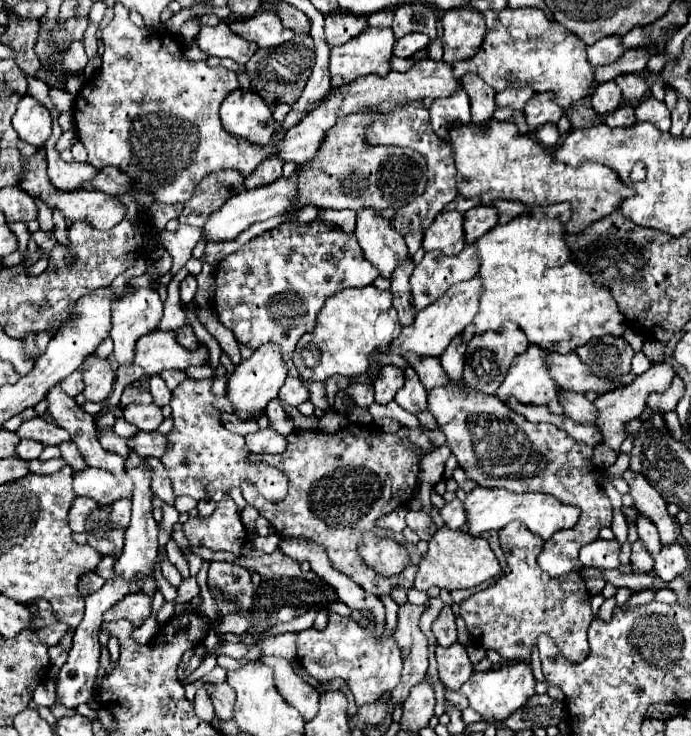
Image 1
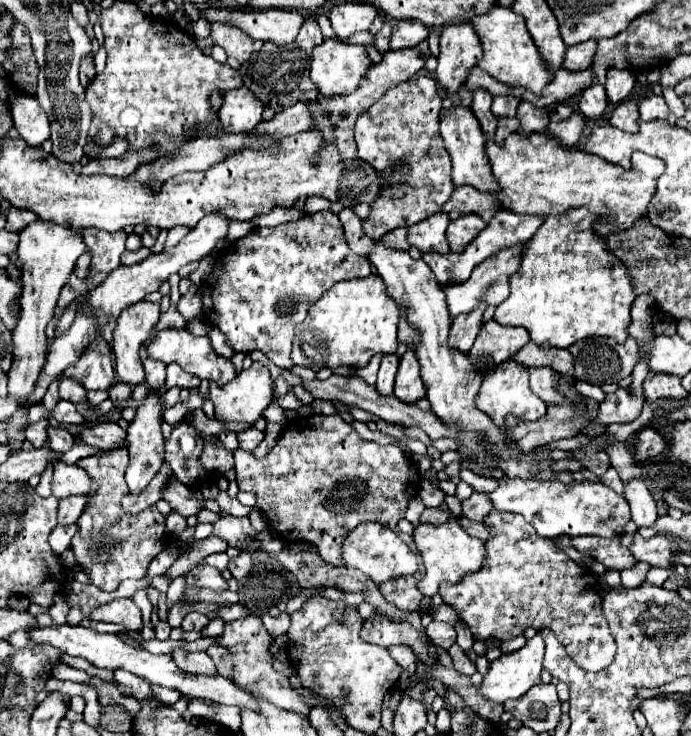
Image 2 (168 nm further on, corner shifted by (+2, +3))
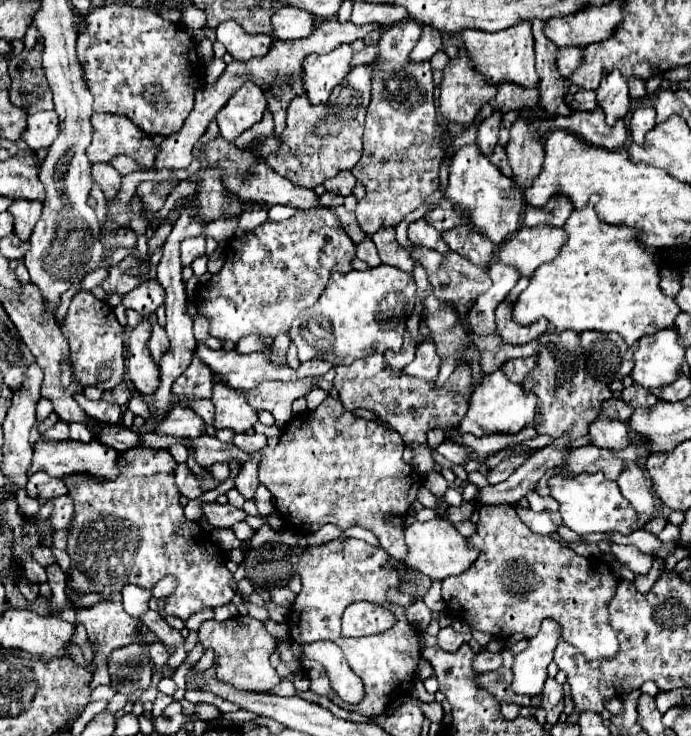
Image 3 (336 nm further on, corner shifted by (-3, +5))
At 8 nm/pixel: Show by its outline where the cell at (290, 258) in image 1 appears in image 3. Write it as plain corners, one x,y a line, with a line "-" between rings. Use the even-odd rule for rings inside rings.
328,208
300,210
284,222
264,222
254,230
236,232
226,248
228,252
224,252
222,270
200,286
196,294
196,306
210,318
210,334
218,340
230,342
238,342
250,334
264,338
288,334
300,310
314,306
314,302
320,298
322,290
330,282
330,274
350,272
352,260
356,258
354,242
342,228
340,218

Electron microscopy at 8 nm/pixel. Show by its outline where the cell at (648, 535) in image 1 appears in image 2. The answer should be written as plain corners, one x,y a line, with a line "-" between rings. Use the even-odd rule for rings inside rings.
629,480
629,484
625,484
625,500
631,506
631,514
633,514
633,522
637,526
653,526
657,520
657,504
651,496
651,492
647,490
647,486
643,484
643,480

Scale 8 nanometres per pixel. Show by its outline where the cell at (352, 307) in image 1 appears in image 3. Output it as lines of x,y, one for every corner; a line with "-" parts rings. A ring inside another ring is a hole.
380,264
378,268
370,268
364,272
352,270
348,274
332,274
330,286
326,286
318,302
312,308
298,314
294,326
290,328
290,340
298,348
300,362
320,358
330,362
332,366
340,366
364,358
366,354
376,354
376,352
384,354
386,350
398,352
404,340
406,318
408,314
414,312
414,292
416,292
416,284
412,274
400,272
398,268
388,264
-
386,296
392,296
392,300
386,302

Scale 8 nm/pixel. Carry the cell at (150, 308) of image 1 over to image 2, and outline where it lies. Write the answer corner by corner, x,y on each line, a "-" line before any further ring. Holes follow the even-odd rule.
137,302
121,312
113,334
115,370
125,384
143,384
145,372
139,358
139,350
151,336
153,326
159,320
159,304

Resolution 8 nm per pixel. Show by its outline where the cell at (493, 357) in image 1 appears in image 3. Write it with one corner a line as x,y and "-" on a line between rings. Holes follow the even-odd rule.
502,302
496,308
496,326
498,326
498,334
502,336
502,342
528,344
530,340
546,332
546,322
534,322
534,326
518,326
516,322
512,322
510,312
512,312
512,306
506,302

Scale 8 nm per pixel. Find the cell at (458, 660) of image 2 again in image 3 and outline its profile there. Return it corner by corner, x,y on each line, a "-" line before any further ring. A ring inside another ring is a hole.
482,650
482,652
476,654
474,660
472,660
472,668
474,668
476,672
490,672
490,670
496,670
496,668
500,668
500,666
502,666
500,654
492,654
492,652
488,652
488,650

